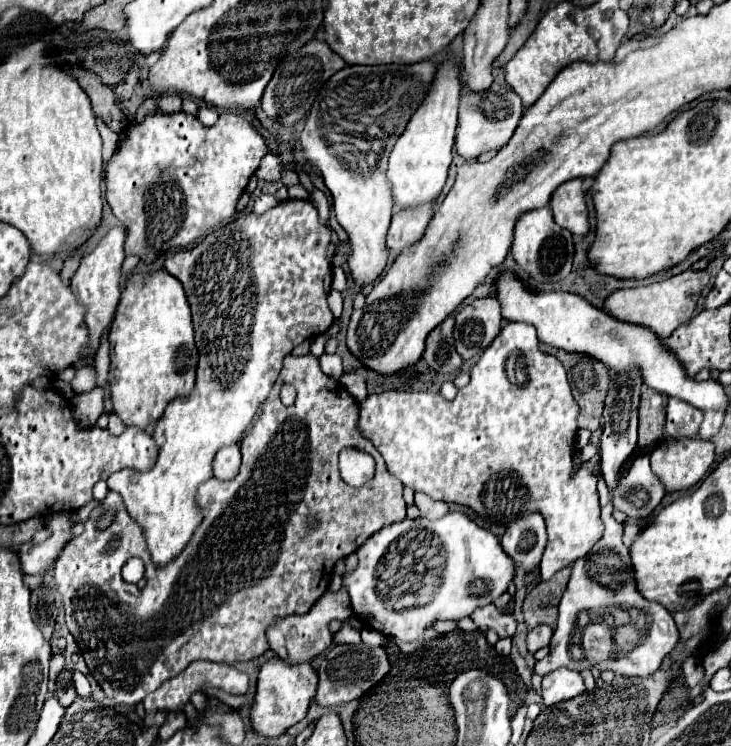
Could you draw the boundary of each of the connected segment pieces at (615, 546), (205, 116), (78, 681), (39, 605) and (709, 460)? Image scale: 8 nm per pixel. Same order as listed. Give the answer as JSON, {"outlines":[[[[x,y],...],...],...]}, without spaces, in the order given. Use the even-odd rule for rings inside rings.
{"outlines":[[[[611,503],[601,509],[601,519],[605,523],[603,537],[571,567],[571,577],[559,603],[559,623],[549,645],[551,653],[535,663],[535,673],[541,677],[559,667],[573,671],[611,669],[625,677],[649,677],[679,643],[673,615],[659,603],[641,597],[635,587],[629,549],[621,541],[623,525],[613,519]],[[637,623],[637,635],[625,637],[625,627]]],[[[199,105],[199,113],[197,113],[197,117],[199,117],[199,121],[203,123],[203,125],[211,125],[213,121],[217,121],[217,111],[213,109],[213,107],[207,107],[207,105]]],[[[73,671],[73,683],[75,683],[75,691],[79,697],[85,697],[85,699],[91,697],[91,687],[89,687],[89,681],[83,673]]],[[[51,567],[43,575],[43,583],[39,583],[31,591],[31,615],[35,625],[41,629],[43,637],[51,641],[53,631],[55,631],[55,621],[57,621],[57,605],[55,605],[55,585],[53,585],[53,575]]],[[[681,437],[681,439],[669,439],[659,443],[653,453],[651,453],[651,469],[653,473],[659,477],[659,481],[663,481],[665,491],[673,493],[673,491],[685,491],[691,489],[695,483],[699,483],[703,479],[703,475],[711,469],[715,461],[715,445],[711,441],[703,441],[703,439],[689,439],[689,437]]]]}

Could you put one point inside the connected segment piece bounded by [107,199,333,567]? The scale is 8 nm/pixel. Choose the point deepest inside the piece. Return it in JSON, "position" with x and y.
{"position":[258,286]}

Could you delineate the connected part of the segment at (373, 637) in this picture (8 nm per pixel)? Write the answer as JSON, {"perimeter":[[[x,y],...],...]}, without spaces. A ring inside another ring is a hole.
{"perimeter":[[[363,629],[361,637],[363,637],[363,643],[369,647],[377,647],[383,643],[383,635],[379,631],[373,631],[373,629]]]}

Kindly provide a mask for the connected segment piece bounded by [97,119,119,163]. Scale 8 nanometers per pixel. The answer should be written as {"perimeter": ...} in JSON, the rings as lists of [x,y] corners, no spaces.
{"perimeter":[[[97,119],[97,127],[99,127],[99,133],[101,133],[101,139],[103,139],[103,161],[107,163],[115,149],[117,149],[117,141],[119,141],[119,135],[113,133],[113,129],[109,129],[107,125],[101,123],[101,119]]]}

